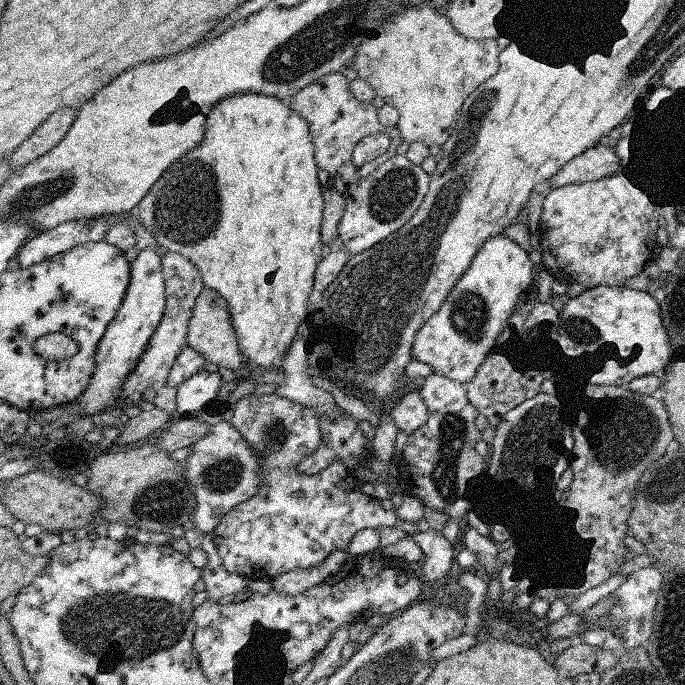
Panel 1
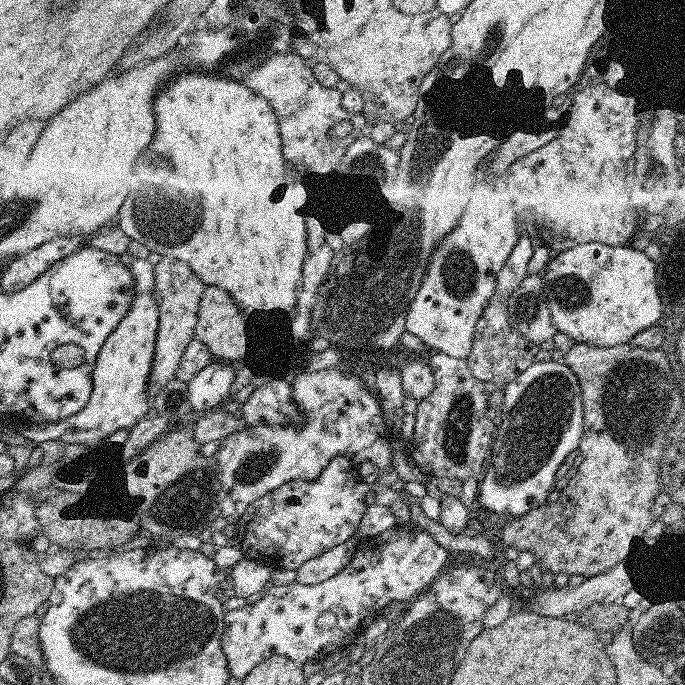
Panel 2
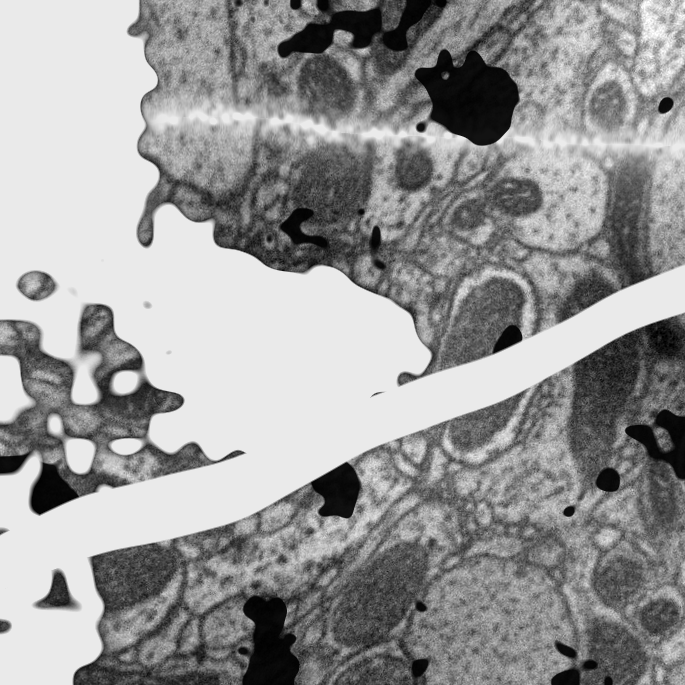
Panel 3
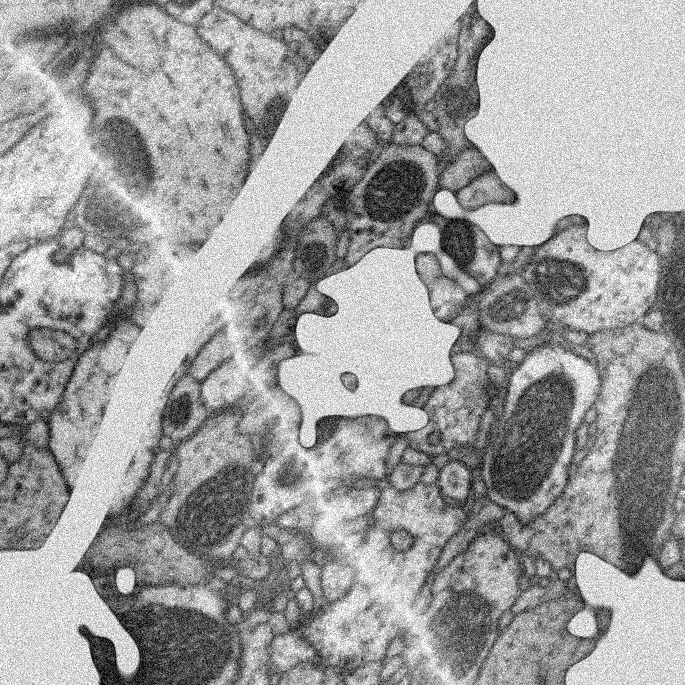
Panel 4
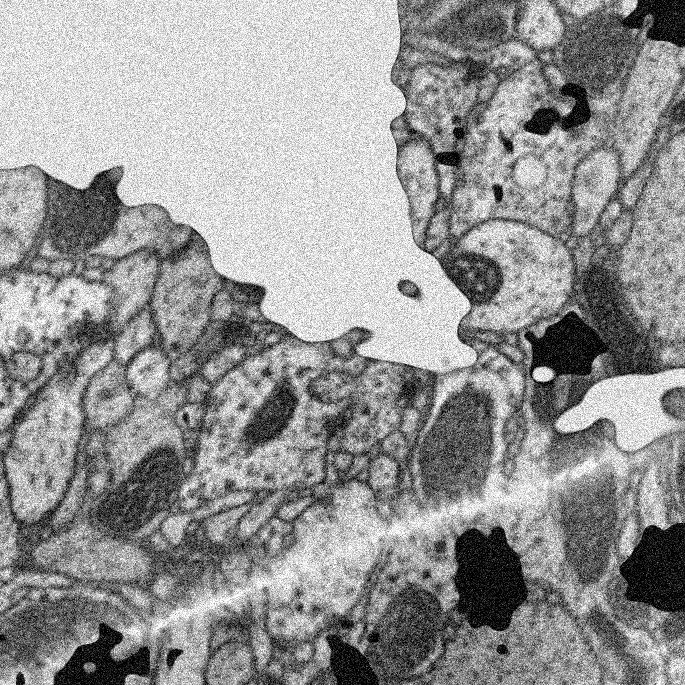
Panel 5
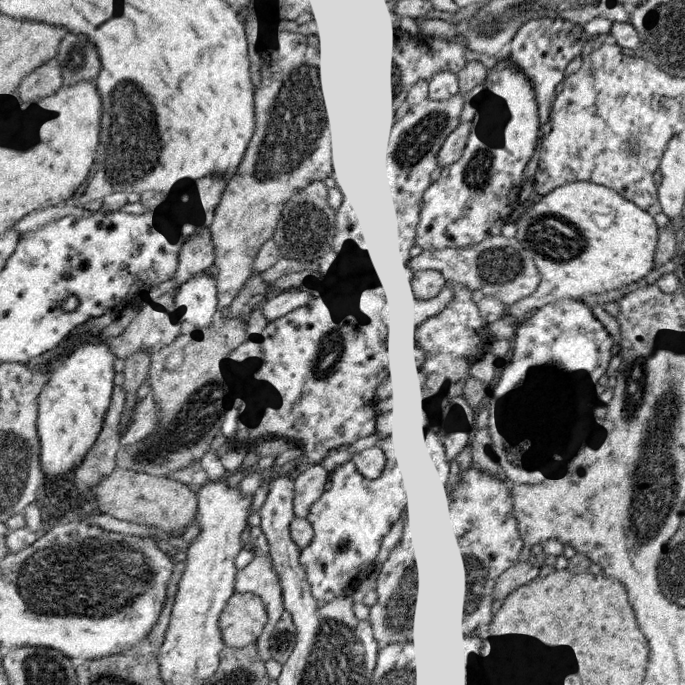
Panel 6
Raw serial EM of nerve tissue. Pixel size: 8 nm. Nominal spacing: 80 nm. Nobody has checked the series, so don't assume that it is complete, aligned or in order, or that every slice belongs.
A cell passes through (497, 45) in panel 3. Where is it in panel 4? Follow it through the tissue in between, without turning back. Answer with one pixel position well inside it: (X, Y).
(471, 163)

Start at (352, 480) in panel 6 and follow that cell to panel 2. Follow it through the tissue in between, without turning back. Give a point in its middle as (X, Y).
(308, 623)

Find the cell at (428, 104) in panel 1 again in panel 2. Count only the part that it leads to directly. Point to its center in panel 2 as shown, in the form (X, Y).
(345, 19)

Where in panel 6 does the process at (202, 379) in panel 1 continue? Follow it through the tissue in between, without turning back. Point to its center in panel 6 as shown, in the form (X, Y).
(197, 304)

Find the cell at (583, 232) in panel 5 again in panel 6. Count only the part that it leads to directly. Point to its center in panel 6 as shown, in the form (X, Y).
(679, 166)

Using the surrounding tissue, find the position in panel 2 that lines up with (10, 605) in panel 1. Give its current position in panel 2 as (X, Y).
(36, 624)

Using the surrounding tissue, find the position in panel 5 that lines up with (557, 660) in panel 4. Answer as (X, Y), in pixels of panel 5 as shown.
(508, 659)

